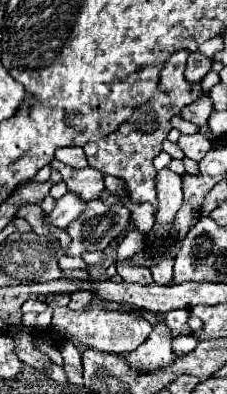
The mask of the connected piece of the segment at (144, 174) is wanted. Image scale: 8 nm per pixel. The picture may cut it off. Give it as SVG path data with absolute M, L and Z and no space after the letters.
M181 50L171 56L171 60L165 64L165 68L161 72L159 90L157 90L155 98L149 104L135 108L133 116L127 122L123 122L117 128L117 132L83 146L91 168L99 168L99 172L103 172L103 174L123 178L127 182L131 202L137 202L137 204L149 202L149 204L153 204L155 212L159 210L159 204L157 204L157 194L155 194L157 170L153 168L153 158L161 152L161 142L167 138L167 134L171 130L169 118L179 114L185 104L191 104L195 98L199 98L203 94L199 83L189 84L183 76L189 54L191 54L189 50Z

